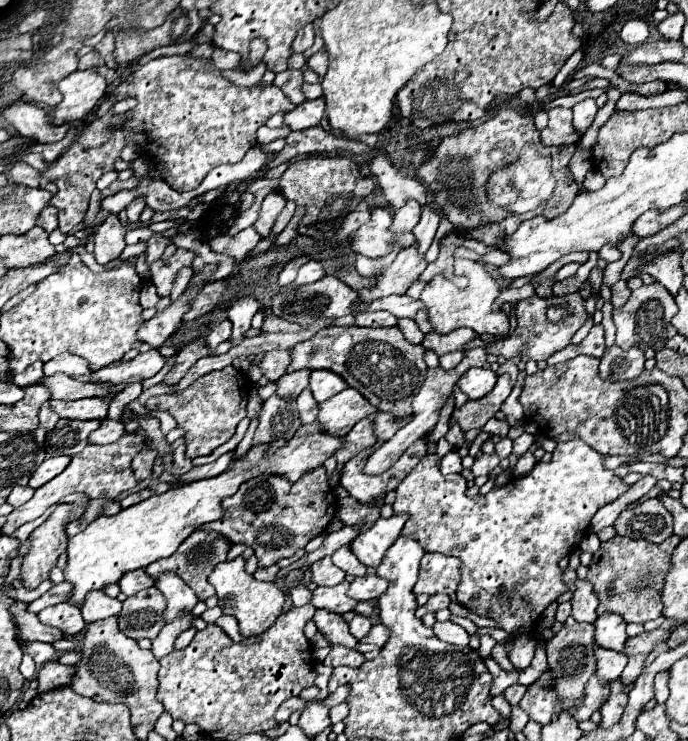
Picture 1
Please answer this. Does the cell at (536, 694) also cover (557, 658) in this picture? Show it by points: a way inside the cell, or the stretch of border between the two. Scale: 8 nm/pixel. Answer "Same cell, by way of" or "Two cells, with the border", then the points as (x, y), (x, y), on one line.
Two cells, with the border (548, 670), (552, 675), (552, 683), (548, 686), (548, 688), (553, 688), (557, 692), (557, 695), (560, 698), (560, 704), (564, 706)

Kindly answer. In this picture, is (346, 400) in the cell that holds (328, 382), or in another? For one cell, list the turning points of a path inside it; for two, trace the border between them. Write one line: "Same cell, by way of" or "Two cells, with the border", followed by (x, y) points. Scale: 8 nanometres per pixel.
Two cells, with the border (320, 404), (349, 387)

